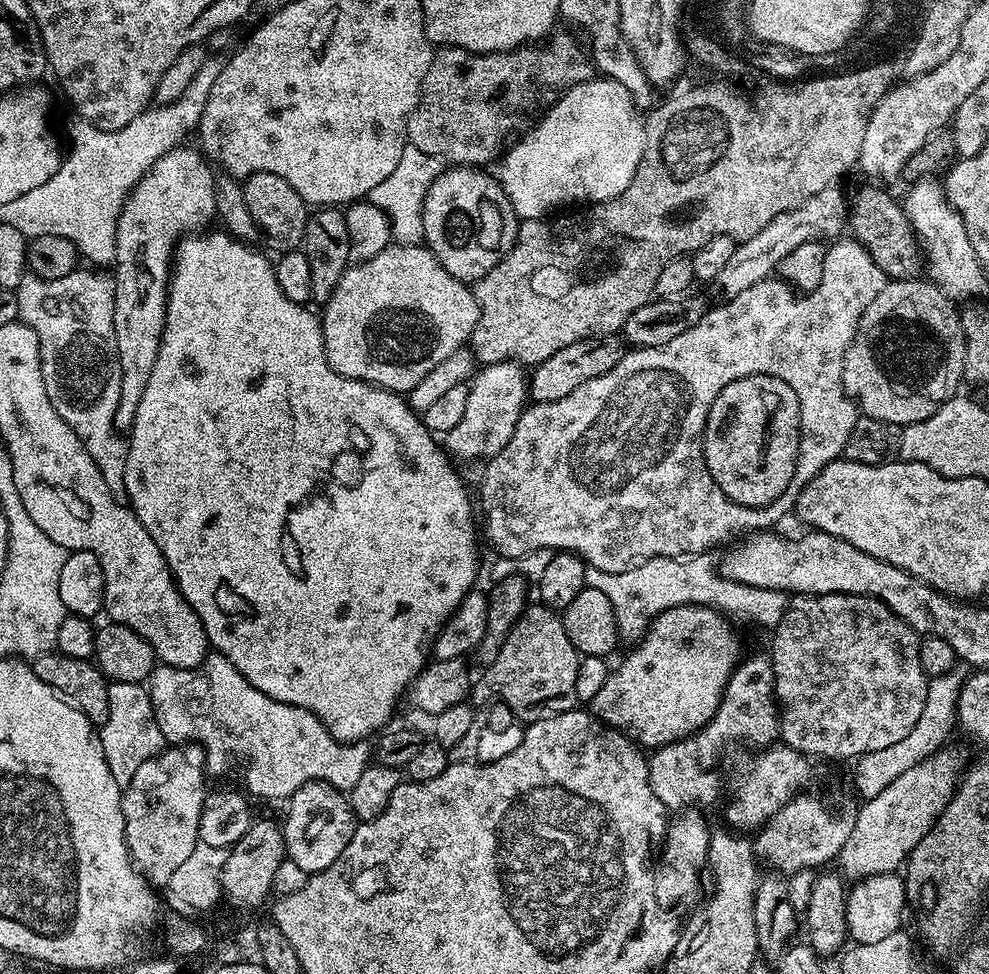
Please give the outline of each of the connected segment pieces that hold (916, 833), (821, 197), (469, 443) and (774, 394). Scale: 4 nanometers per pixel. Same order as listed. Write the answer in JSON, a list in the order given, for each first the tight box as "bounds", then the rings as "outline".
[{"bounds":[838,746,962,881],"outline":[[[944,746],[932,756],[926,757],[916,766],[886,786],[876,797],[863,801],[856,812],[854,830],[846,838],[838,857],[843,875],[853,881],[867,876],[895,873],[922,842],[927,832],[932,831],[936,819],[944,813],[944,807],[952,801],[956,786],[962,776],[962,763],[951,746]]]},{"bounds":[714,186,846,299],"outline":[[[836,186],[823,188],[794,210],[778,214],[778,218],[766,222],[766,226],[762,226],[762,230],[758,230],[758,234],[749,240],[739,241],[734,255],[714,281],[722,296],[732,299],[755,283],[769,279],[777,271],[780,262],[790,254],[790,250],[802,246],[802,242],[835,241],[843,233],[840,231],[846,228],[846,204],[844,208],[844,196],[838,189]]]},{"bounds":[442,362,529,462],"outline":[[[515,362],[483,365],[468,384],[466,414],[462,422],[443,437],[442,444],[448,455],[457,461],[476,462],[482,458],[479,456],[491,458],[502,451],[529,403],[528,382],[525,369]]]},{"bounds":[703,375,801,508],"outline":[[[747,375],[735,379],[714,398],[704,427],[703,456],[714,482],[732,501],[747,508],[768,507],[789,485],[800,445],[801,408],[790,384],[772,375]]]}]

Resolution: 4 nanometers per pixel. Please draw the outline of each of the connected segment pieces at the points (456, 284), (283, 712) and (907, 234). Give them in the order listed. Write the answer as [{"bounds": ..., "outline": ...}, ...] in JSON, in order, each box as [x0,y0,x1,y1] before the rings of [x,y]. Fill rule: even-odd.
[{"bounds":[322,243,480,394],"outline":[[[393,243],[386,250],[382,250],[382,254],[374,254],[374,258],[353,263],[342,274],[338,286],[334,286],[328,303],[323,305],[322,308],[322,327],[324,330],[326,358],[334,371],[346,378],[361,380],[367,384],[373,384],[376,388],[385,388],[387,392],[407,394],[411,388],[418,386],[418,382],[422,382],[422,378],[426,378],[426,374],[430,374],[430,370],[434,370],[434,366],[438,366],[438,362],[442,362],[442,358],[450,358],[450,354],[454,354],[454,350],[465,347],[471,341],[472,331],[479,317],[480,307],[476,301],[475,291],[465,281],[454,278],[454,274],[450,274],[446,270],[446,266],[442,266],[442,262],[438,262],[438,258],[430,249],[423,243]]]},{"bounds":[146,654,370,801],"outline":[[[212,654],[196,668],[175,668],[160,664],[152,669],[146,681],[152,699],[152,709],[165,741],[180,746],[185,742],[198,744],[204,752],[204,766],[209,777],[224,776],[236,771],[244,779],[247,791],[264,800],[287,801],[300,787],[318,780],[329,788],[350,790],[362,778],[362,770],[370,763],[370,748],[364,742],[335,740],[326,726],[310,710],[278,702],[262,690],[250,686],[242,674],[224,656]]]},{"bounds":[850,186,922,280],"outline":[[[868,186],[865,192],[856,196],[856,205],[850,208],[850,232],[859,244],[868,249],[868,256],[874,258],[876,268],[884,272],[888,280],[910,280],[919,277],[922,272],[922,252],[918,247],[918,237],[912,230],[911,222],[906,218],[904,209],[899,203],[892,201],[888,192],[883,192],[883,187]]]}]

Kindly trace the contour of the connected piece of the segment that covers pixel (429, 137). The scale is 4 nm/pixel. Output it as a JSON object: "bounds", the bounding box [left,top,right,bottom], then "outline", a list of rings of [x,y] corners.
{"bounds":[407,31,594,166],"outline":[[[557,31],[555,34],[549,35],[543,42],[537,43],[535,46],[525,46],[522,48],[512,48],[509,52],[468,52],[465,48],[454,48],[444,46],[433,55],[430,62],[430,70],[426,70],[426,78],[422,82],[422,90],[418,98],[418,106],[410,114],[408,119],[407,143],[413,148],[422,150],[422,154],[435,158],[437,161],[447,162],[452,166],[488,166],[491,160],[499,161],[506,152],[521,137],[527,135],[533,128],[534,122],[540,120],[545,112],[557,101],[558,97],[565,90],[574,87],[586,80],[593,79],[594,69],[592,61],[588,59],[585,49],[578,43],[575,35]]]}

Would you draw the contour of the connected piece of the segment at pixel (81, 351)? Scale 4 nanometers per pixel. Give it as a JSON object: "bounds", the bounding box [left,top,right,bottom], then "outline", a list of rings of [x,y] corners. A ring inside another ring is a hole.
{"bounds":[15,270,126,482],"outline":[[[77,270],[53,280],[44,280],[31,274],[24,275],[20,287],[15,289],[18,294],[19,323],[30,326],[30,330],[38,334],[42,378],[46,382],[46,394],[54,410],[58,410],[58,414],[78,434],[78,438],[100,467],[101,474],[110,482],[120,482],[124,479],[126,444],[112,426],[122,390],[118,346],[114,338],[116,282],[109,273],[108,276],[104,273],[107,271],[92,271],[96,272]]]}

